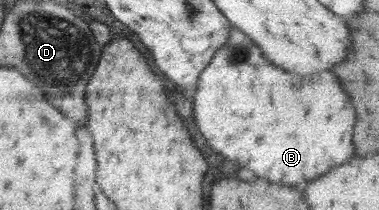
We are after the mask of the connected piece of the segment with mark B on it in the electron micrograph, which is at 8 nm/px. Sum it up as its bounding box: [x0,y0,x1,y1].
[193,26,356,192]

